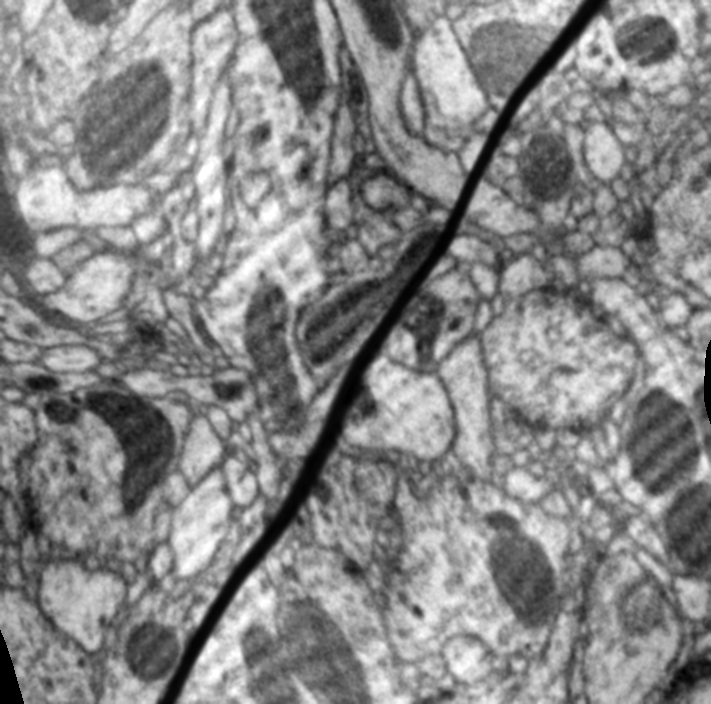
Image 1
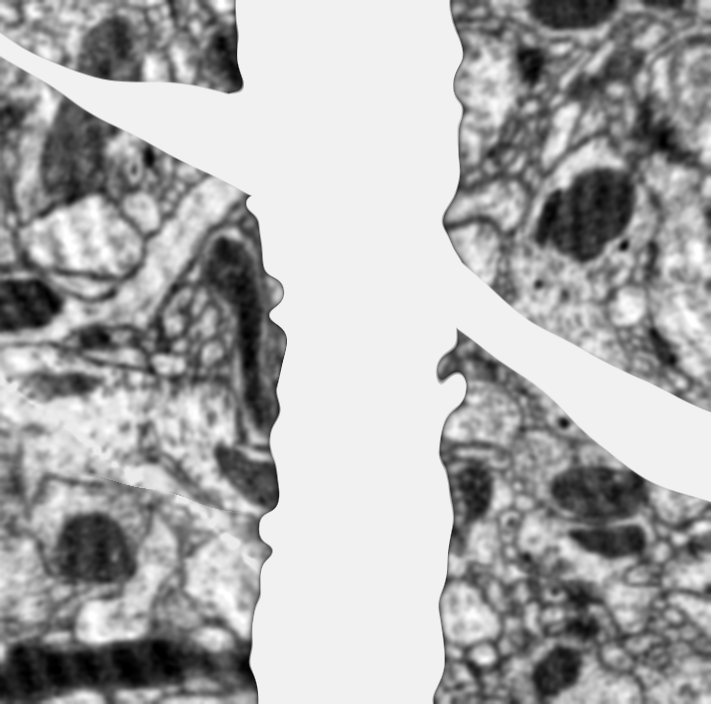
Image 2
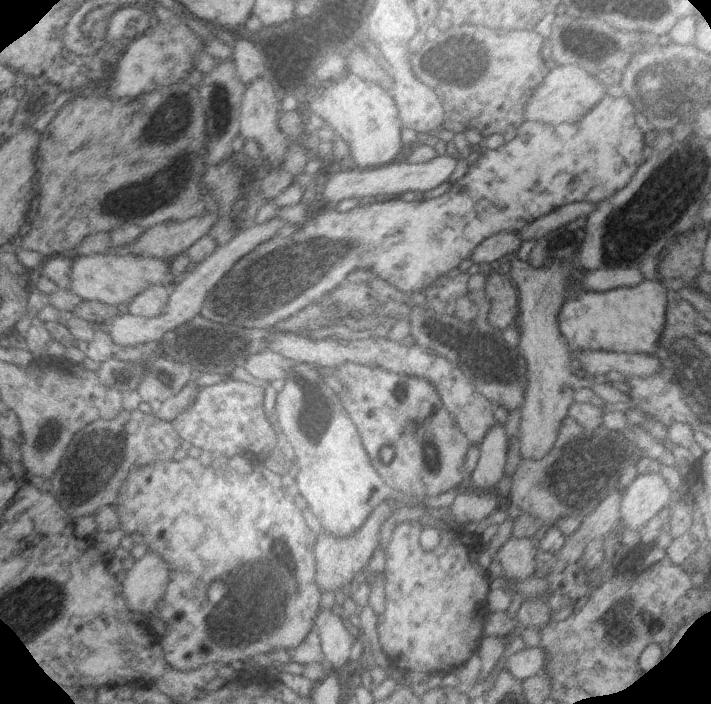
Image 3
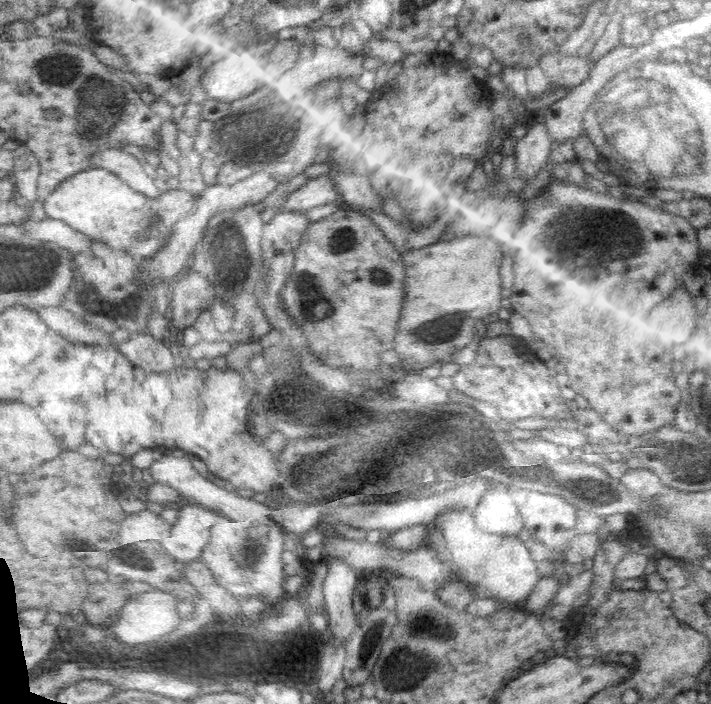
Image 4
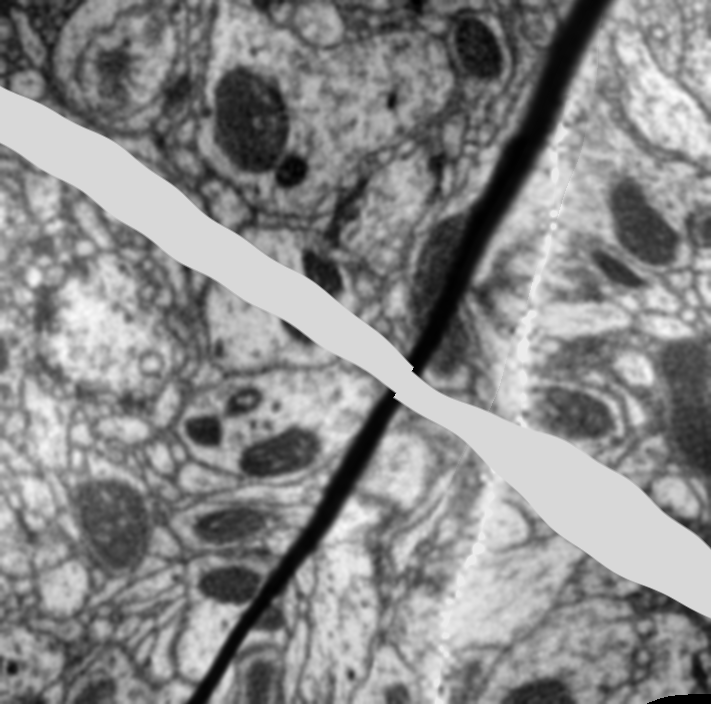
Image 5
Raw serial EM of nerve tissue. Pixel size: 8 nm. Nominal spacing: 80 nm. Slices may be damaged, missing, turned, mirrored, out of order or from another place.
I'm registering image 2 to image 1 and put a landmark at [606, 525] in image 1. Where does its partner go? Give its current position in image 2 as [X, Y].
[627, 79]

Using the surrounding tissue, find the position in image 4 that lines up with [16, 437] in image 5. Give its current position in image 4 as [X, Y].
[336, 33]

